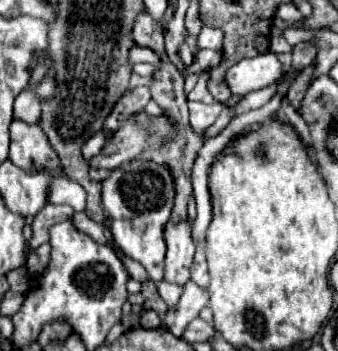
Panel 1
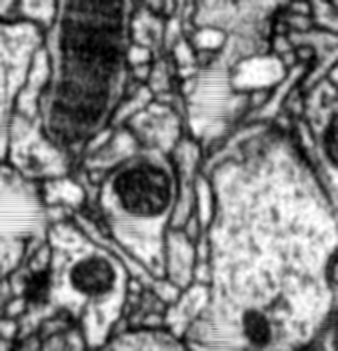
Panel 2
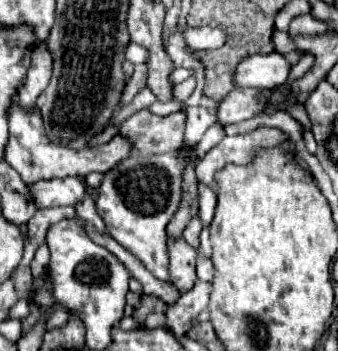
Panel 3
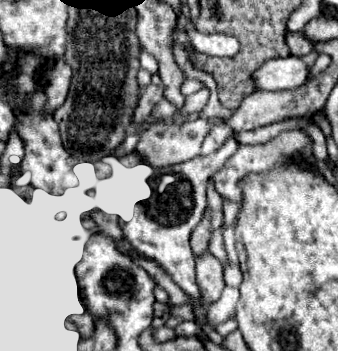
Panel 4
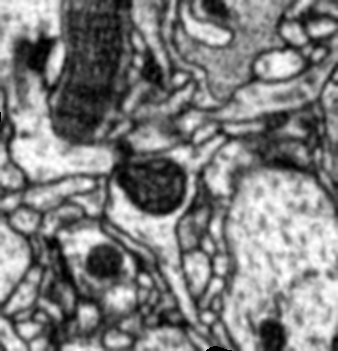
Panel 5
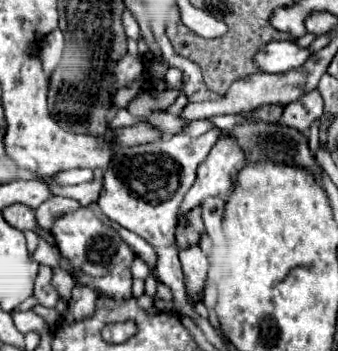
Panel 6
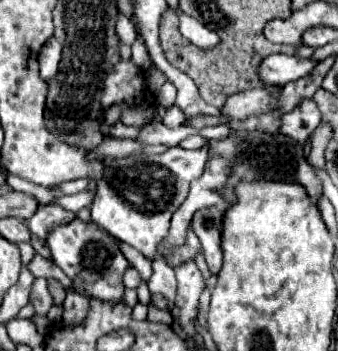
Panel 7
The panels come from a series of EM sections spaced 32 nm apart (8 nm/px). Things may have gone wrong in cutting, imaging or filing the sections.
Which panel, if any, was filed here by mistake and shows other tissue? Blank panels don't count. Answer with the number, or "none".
none

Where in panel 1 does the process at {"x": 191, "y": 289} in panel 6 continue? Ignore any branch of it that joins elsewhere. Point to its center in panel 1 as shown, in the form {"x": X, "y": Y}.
{"x": 180, "y": 250}

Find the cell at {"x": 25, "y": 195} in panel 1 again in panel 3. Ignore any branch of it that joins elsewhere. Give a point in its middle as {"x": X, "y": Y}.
{"x": 13, "y": 193}

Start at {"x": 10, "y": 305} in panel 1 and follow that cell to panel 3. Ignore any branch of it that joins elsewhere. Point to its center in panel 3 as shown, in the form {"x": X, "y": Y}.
{"x": 20, "y": 311}

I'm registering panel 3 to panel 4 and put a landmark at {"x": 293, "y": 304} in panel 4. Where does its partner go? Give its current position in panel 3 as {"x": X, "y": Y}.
{"x": 266, "y": 300}

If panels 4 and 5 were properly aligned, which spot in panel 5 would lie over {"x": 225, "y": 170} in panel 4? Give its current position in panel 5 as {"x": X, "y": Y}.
{"x": 214, "y": 160}

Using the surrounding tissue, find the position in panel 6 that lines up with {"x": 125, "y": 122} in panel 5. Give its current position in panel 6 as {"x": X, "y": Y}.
{"x": 121, "y": 113}

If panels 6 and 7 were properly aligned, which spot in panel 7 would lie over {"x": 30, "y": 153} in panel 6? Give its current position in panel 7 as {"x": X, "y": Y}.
{"x": 25, "y": 163}

